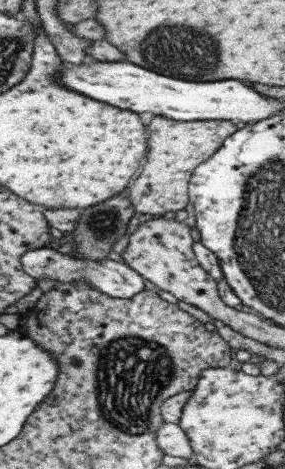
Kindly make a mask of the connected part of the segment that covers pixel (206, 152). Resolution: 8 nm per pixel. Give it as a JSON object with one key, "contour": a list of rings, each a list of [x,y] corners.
{"contour":[[[160,116],[150,120],[148,128],[148,152],[146,164],[128,188],[128,198],[134,213],[162,215],[183,210],[188,202],[188,183],[194,166],[204,162],[214,150],[230,136],[239,124],[222,122],[174,122]]]}

